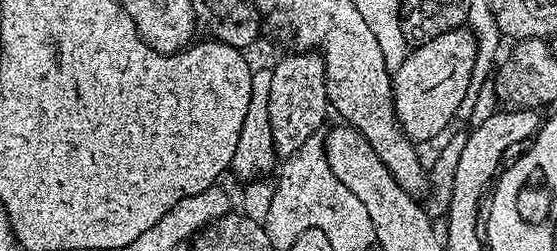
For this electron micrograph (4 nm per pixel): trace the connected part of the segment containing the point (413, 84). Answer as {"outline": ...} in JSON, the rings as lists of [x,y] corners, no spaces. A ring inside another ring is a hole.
{"outline":[[[468,30],[439,34],[425,44],[416,45],[397,72],[392,73],[394,114],[409,139],[429,140],[455,120],[473,73],[476,49],[473,33]]]}

